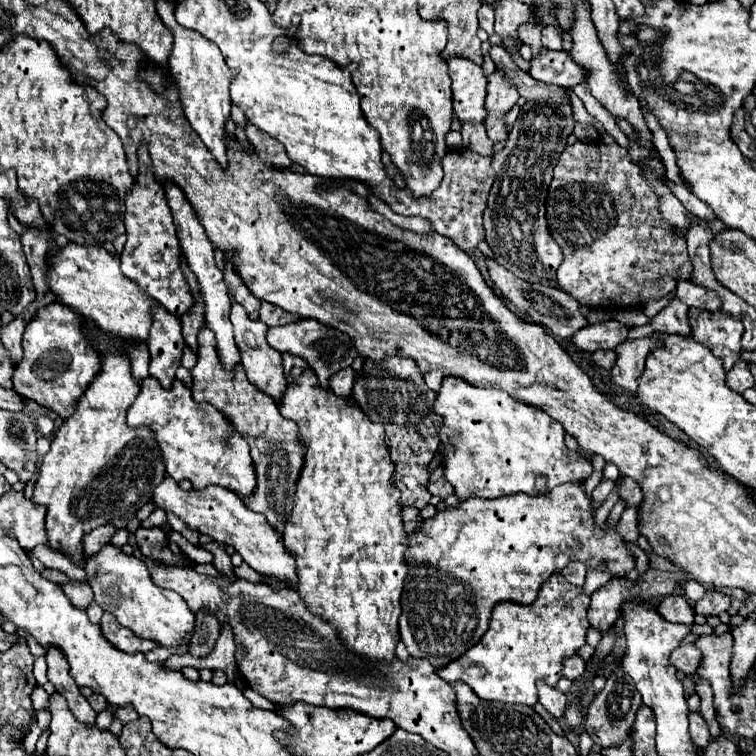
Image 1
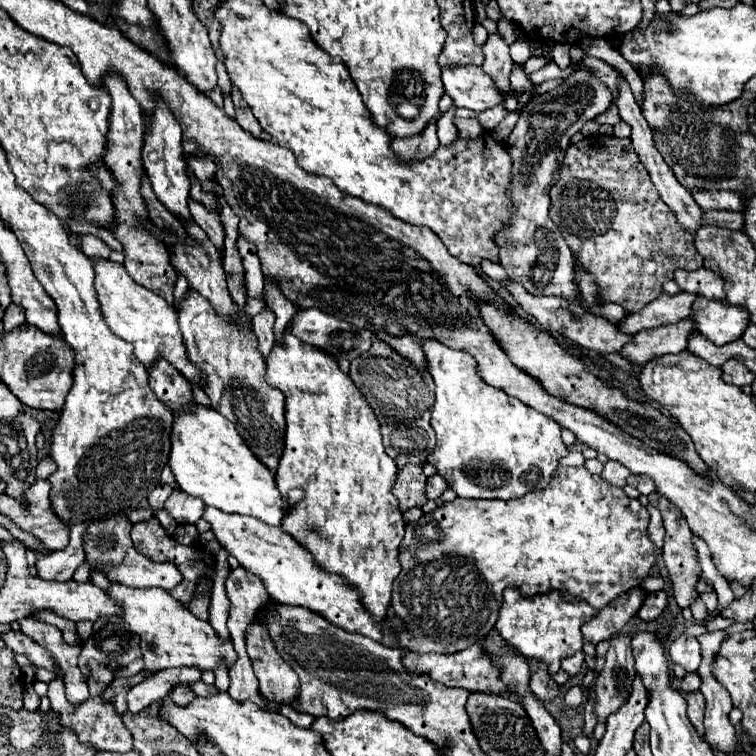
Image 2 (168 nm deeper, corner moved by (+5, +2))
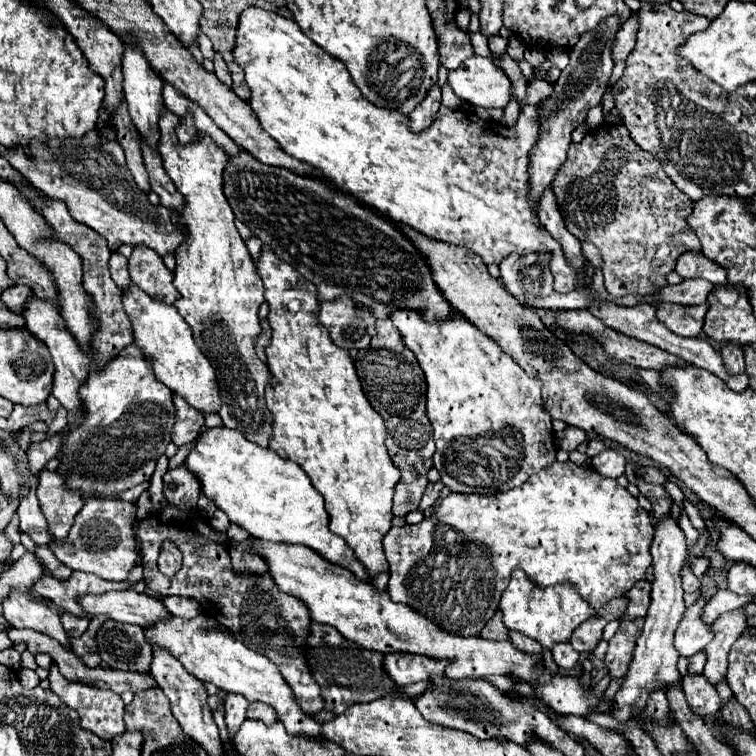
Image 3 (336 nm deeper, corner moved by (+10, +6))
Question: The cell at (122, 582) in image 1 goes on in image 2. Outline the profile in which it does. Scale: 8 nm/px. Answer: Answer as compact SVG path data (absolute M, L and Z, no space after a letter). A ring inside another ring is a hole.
M110 582L106 594L116 600L116 604L122 608L122 620L132 628L134 634L140 636L140 648L146 662L144 670L158 672L172 666L196 666L204 672L214 670L220 660L224 660L226 666L236 660L232 642L218 638L218 634L208 622L198 620L182 602L178 602L164 588L142 590Z

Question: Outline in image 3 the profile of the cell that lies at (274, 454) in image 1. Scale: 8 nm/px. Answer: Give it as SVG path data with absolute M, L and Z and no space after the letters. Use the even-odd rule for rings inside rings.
M169 108L161 110L159 154L163 158L163 168L167 176L173 180L175 188L185 196L185 208L173 210L173 222L177 222L177 226L181 226L183 232L187 234L185 242L175 252L177 266L173 270L173 284L181 292L181 298L173 306L181 312L183 320L191 326L197 346L219 372L219 388L221 388L221 402L223 402L219 416L223 424L227 428L239 430L247 440L267 448L271 438L271 414L265 406L265 386L269 384L271 374L267 366L255 354L255 338L261 332L257 310L263 304L263 284L253 266L253 258L233 224L235 216L223 194L223 170L225 170L225 164L229 162L229 156L203 130L197 132L197 138L193 142L179 144L175 134L179 124L181 124L181 118L177 114L169 112Z

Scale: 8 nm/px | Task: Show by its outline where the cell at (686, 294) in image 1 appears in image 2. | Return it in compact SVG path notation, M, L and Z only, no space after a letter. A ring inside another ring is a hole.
M706 268L688 272L688 270L678 270L674 272L674 282L680 286L682 292L690 292L696 296L704 296L710 300L726 300L724 296L724 284L722 278L716 272L710 272Z

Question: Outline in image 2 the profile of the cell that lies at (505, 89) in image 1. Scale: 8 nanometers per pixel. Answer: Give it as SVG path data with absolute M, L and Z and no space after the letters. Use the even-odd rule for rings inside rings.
M490 34L488 36L488 42L484 44L484 72L494 80L496 88L506 96L510 94L510 70L512 70L512 58L510 58L510 48L508 44L502 40L502 36L498 34Z

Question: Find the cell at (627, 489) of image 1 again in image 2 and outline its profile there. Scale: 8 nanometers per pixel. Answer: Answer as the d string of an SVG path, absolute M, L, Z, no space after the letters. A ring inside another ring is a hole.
M630 474L628 476L628 484L632 488L636 488L640 494L646 494L646 496L654 492L654 482L648 476L634 476L634 474Z

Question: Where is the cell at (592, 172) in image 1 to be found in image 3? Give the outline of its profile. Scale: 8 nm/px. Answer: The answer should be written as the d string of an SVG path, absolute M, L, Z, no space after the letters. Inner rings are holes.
M625 124L603 126L597 128L597 132L591 130L581 142L573 142L561 172L555 176L555 186L551 188L557 196L567 230L577 240L587 240L599 248L603 256L605 288L611 296L647 296L659 292L667 284L665 276L675 270L677 258L683 252L701 250L695 232L687 224L687 216L693 210L693 200L689 200L689 196L685 196L673 180L669 180L661 162L653 154L641 150L631 140Z

